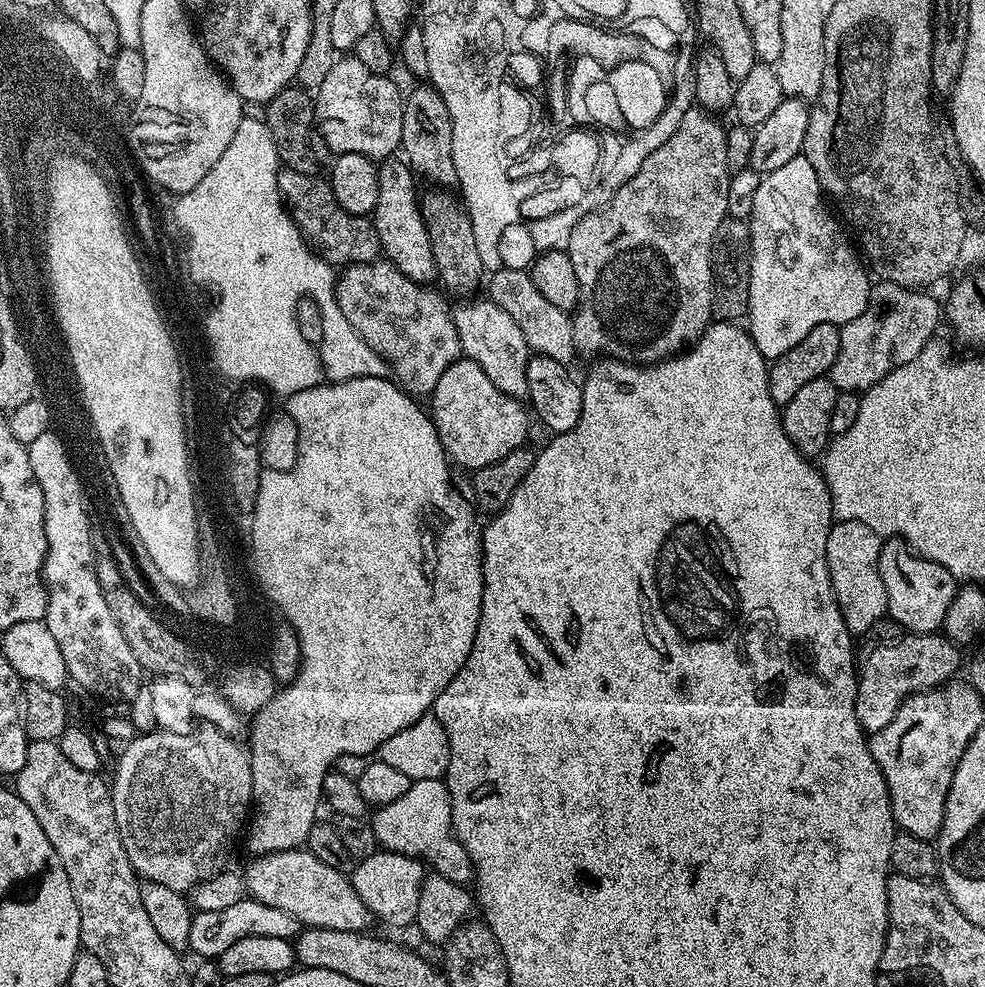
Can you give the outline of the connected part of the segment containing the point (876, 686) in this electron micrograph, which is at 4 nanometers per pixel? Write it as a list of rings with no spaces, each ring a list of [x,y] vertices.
[[[918,632],[915,634],[901,635],[901,640],[893,644],[880,644],[868,657],[863,657],[858,668],[858,694],[856,695],[856,713],[858,722],[864,727],[865,733],[871,734],[890,726],[894,714],[902,706],[902,702],[915,692],[927,692],[930,688],[938,688],[942,684],[949,683],[956,671],[961,671],[961,649],[953,644],[947,636],[935,632]]]

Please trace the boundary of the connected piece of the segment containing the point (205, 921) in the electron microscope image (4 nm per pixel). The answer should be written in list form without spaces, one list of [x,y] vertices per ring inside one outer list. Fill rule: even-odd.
[[[245,898],[234,902],[234,906],[226,906],[226,910],[206,910],[205,912],[196,912],[190,922],[190,942],[188,948],[196,951],[200,958],[219,958],[222,950],[229,946],[234,946],[234,942],[241,938],[286,938],[292,940],[300,935],[302,925],[300,921],[295,920],[286,910],[278,910],[278,906],[266,906],[262,902],[251,898]]]

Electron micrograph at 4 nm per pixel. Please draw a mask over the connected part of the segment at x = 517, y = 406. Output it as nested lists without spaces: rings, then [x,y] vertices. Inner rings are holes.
[[[467,358],[454,361],[450,370],[446,370],[442,378],[438,378],[438,386],[434,386],[430,394],[431,400],[430,415],[436,423],[436,433],[453,465],[461,464],[462,467],[468,468],[467,470],[475,470],[482,466],[490,466],[490,462],[498,462],[498,458],[506,458],[510,450],[525,447],[528,416],[530,420],[529,409],[521,401],[502,394],[502,390],[498,390],[498,386],[494,386],[490,378],[486,378],[486,373],[482,371],[482,366],[478,366],[478,362]]]

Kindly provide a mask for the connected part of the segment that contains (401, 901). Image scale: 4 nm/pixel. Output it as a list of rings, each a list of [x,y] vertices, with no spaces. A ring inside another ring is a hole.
[[[377,850],[369,857],[361,859],[351,869],[350,879],[354,890],[362,902],[366,902],[368,911],[384,924],[392,928],[404,928],[416,924],[420,887],[426,875],[426,868],[419,859],[385,850]]]

